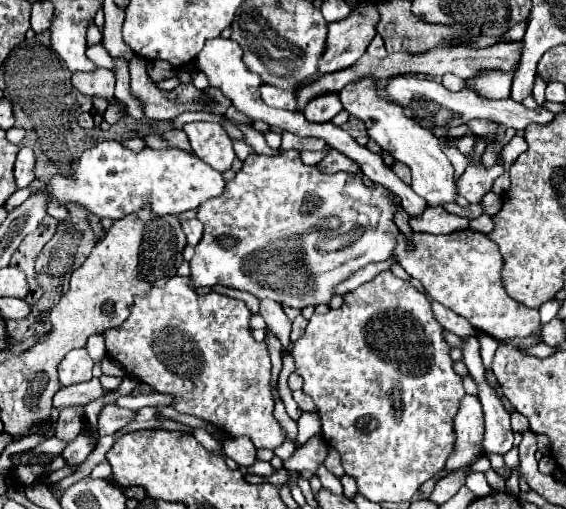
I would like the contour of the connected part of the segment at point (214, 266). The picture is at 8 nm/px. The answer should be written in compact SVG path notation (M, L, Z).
M281 151L279 155L269 155L269 157L253 153L243 161L243 167L237 171L237 175L231 181L227 181L227 189L223 189L223 193L219 197L203 201L197 209L197 219L205 225L205 231L203 231L201 241L195 247L193 259L189 261L191 281L195 283L195 287L229 285L229 287L235 287L235 289L249 291L259 301L273 299L277 303L285 303L285 305L297 307L297 309L303 309L307 305L315 307L319 303L329 303L333 293L335 293L335 287L339 283L349 279L353 273L357 273L365 265L385 261L393 255L395 245L397 245L397 235L399 235L399 229L393 223L393 215L399 207L401 207L399 197L395 197L395 193L389 193L389 189L383 189L383 185L365 185L363 173L343 173L343 171L339 171L339 173L333 173L333 175L325 175L317 167L305 165L297 151Z

